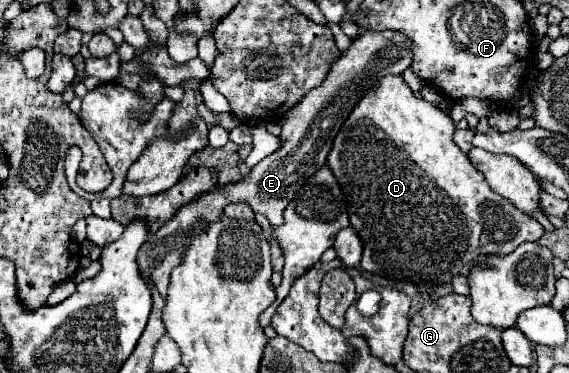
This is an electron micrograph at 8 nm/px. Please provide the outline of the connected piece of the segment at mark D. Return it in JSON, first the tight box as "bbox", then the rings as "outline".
{"bbox":[327,75,545,287],"outline":[[[401,75],[381,77],[371,89],[365,91],[361,101],[353,107],[351,115],[347,117],[347,121],[343,123],[341,131],[337,133],[337,137],[333,141],[333,147],[331,147],[329,157],[327,157],[327,167],[337,177],[337,183],[343,187],[351,227],[357,231],[357,235],[363,241],[363,259],[359,263],[359,267],[363,271],[373,271],[373,273],[379,273],[379,275],[385,275],[385,277],[391,277],[391,279],[397,279],[397,281],[409,281],[409,283],[415,283],[415,285],[437,287],[437,285],[443,285],[443,283],[451,283],[451,279],[455,275],[461,275],[461,269],[469,261],[477,261],[479,257],[489,257],[489,255],[507,255],[513,249],[517,249],[521,243],[539,241],[545,235],[545,229],[541,227],[541,223],[537,219],[529,217],[523,211],[517,211],[517,207],[511,201],[505,201],[505,197],[501,197],[493,189],[489,189],[485,177],[481,177],[481,171],[473,169],[473,163],[469,161],[469,157],[453,143],[453,133],[455,133],[453,119],[447,113],[443,113],[437,105],[415,97]]]}

